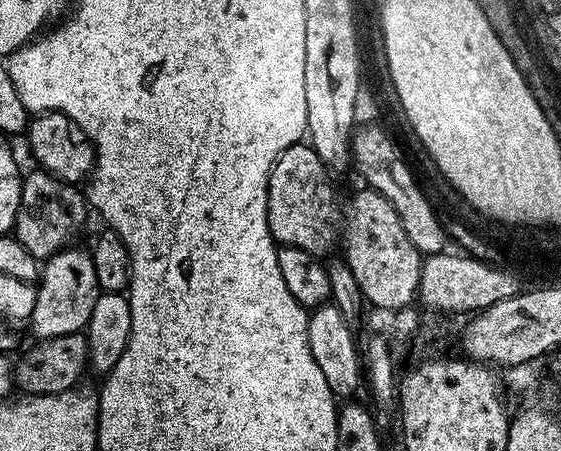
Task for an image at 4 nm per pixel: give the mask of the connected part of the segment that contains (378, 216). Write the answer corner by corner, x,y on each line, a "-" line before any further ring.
366,186
363,189
363,192
358,192
354,196
354,208
350,208
346,212
345,262
355,275
367,305
387,307
388,310
409,308
419,295
424,257
416,250
416,246
412,246
412,238
408,238
408,234
404,234
404,226
400,226
400,214
396,214
392,204
373,188

